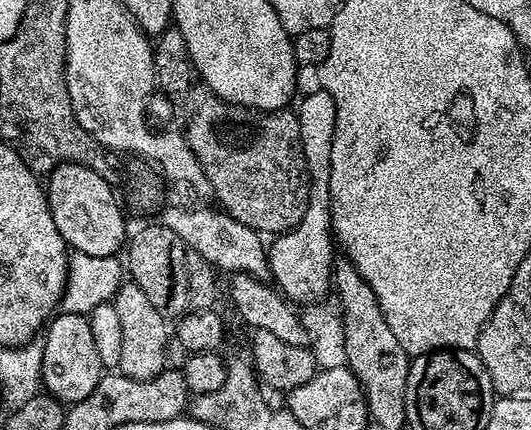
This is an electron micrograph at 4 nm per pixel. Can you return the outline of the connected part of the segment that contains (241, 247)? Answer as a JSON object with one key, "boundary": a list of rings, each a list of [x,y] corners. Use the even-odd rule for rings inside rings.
{"boundary":[[[169,206],[162,211],[162,214],[164,213],[161,218],[162,225],[173,228],[173,232],[177,232],[177,236],[183,241],[187,250],[199,250],[201,256],[205,256],[205,260],[209,260],[209,264],[218,267],[220,271],[251,274],[254,278],[261,279],[268,277],[268,247],[265,245],[264,235],[258,230],[241,224],[233,216],[218,209],[191,210],[188,214],[182,214],[177,207]]]}

